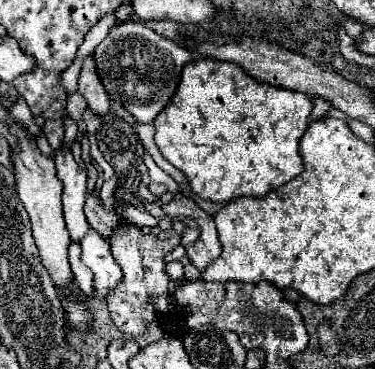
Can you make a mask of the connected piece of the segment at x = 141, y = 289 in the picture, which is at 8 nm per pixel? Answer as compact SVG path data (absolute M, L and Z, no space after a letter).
M117 200L117 204L115 204L115 212L119 216L119 228L109 238L111 252L113 252L117 264L123 270L123 280L109 292L107 306L109 306L109 312L111 312L111 318L113 318L115 326L125 336L139 338L139 336L145 334L147 324L155 320L155 310L149 304L149 296L151 294L167 294L169 276L165 274L165 254L171 252L179 244L181 238L179 236L159 238L159 236L155 236L151 232L143 234L139 226L131 224L129 220L125 220L121 216L125 204L127 204L125 200Z

